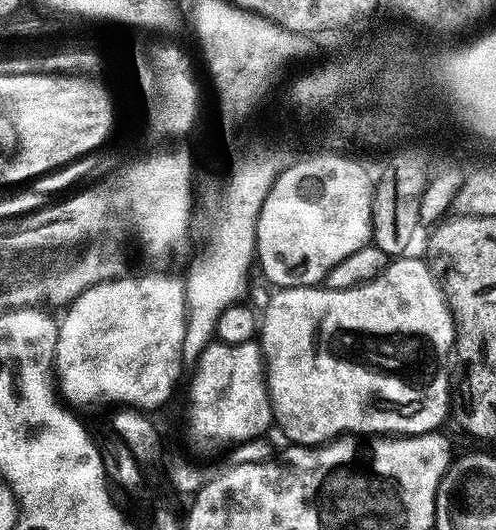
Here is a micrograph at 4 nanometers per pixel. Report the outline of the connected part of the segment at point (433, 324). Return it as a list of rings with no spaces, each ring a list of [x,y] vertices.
[[[398,257],[387,262],[386,268],[370,283],[359,287],[349,287],[337,291],[325,285],[317,287],[283,287],[275,290],[274,296],[266,303],[266,312],[260,315],[260,346],[266,372],[266,387],[270,390],[270,409],[273,422],[294,445],[321,445],[331,439],[357,433],[362,437],[381,437],[383,435],[422,435],[424,432],[439,430],[446,415],[452,411],[452,387],[450,391],[450,359],[456,355],[456,336],[454,334],[454,315],[446,304],[439,280],[425,262],[418,259]]]

